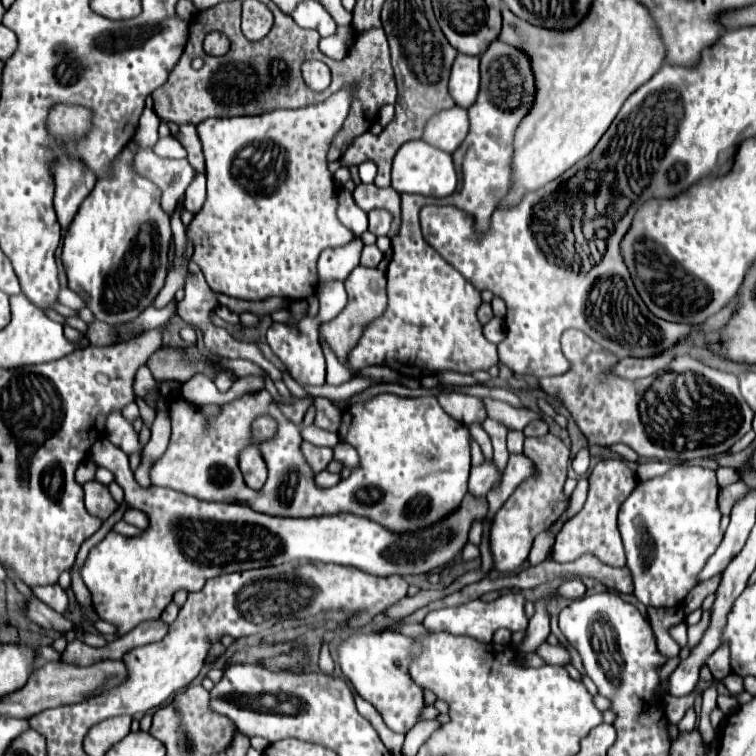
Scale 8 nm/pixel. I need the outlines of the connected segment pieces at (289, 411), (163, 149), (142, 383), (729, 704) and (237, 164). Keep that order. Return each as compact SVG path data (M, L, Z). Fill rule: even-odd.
M294 397L292 403L288 403L288 405L280 405L280 411L282 411L292 423L298 425L298 423L304 419L304 413L306 413L306 409L308 409L312 403L314 403L312 397L306 397L306 399L298 399L298 397Z
M166 137L166 139L158 139L152 147L152 151L162 157L162 159L182 159L186 157L186 149L174 139L174 137Z
M142 365L138 369L138 373L136 373L134 391L136 391L136 397L140 397L140 399L146 399L148 393L160 393L156 379L152 377L152 373L150 373L150 369L146 365Z
M718 695L718 707L722 709L724 715L730 715L738 709L738 703L734 697L728 697L728 695Z
M346 87L318 105L278 109L254 117L206 119L196 125L206 159L208 197L204 207L190 221L186 233L194 245L192 259L200 265L212 291L248 301L262 301L268 297L306 299L316 293L318 255L354 237L336 217L338 193L326 161L328 147L348 115L350 101L350 87ZM256 143L268 149L244 149Z

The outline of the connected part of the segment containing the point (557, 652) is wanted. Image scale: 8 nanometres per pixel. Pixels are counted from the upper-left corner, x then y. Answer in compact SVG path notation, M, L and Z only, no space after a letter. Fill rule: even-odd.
M542 643L538 649L536 649L536 653L548 663L548 665L568 665L570 663L570 655L568 655L568 651L564 649L564 647L560 647L560 645L556 645L556 647L552 647L552 645L548 645L548 643Z

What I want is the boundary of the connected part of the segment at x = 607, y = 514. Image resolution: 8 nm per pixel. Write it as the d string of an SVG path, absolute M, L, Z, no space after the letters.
M606 459L600 461L592 473L590 473L590 491L588 499L578 515L574 515L558 533L554 549L552 549L552 559L558 559L558 563L568 563L574 561L586 553L596 555L602 563L610 567L624 567L624 549L622 549L622 539L618 533L616 517L618 509L622 505L622 499L626 499L632 489L636 487L636 473L630 471L630 467L622 459Z

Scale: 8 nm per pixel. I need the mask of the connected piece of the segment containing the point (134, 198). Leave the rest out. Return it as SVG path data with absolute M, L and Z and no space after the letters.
M124 147L114 159L114 177L96 183L70 223L62 245L68 289L82 293L94 319L108 325L130 323L150 307L168 271L170 219L160 209L160 189L134 173L132 159L134 155Z

